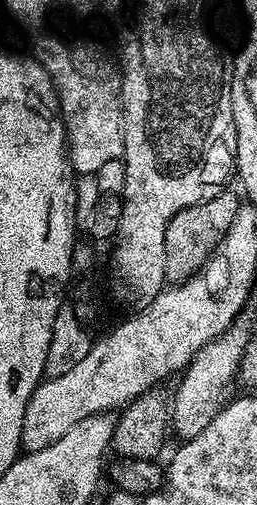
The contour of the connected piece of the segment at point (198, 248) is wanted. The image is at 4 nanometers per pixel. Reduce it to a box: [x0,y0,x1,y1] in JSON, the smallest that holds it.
[165,190,241,285]

